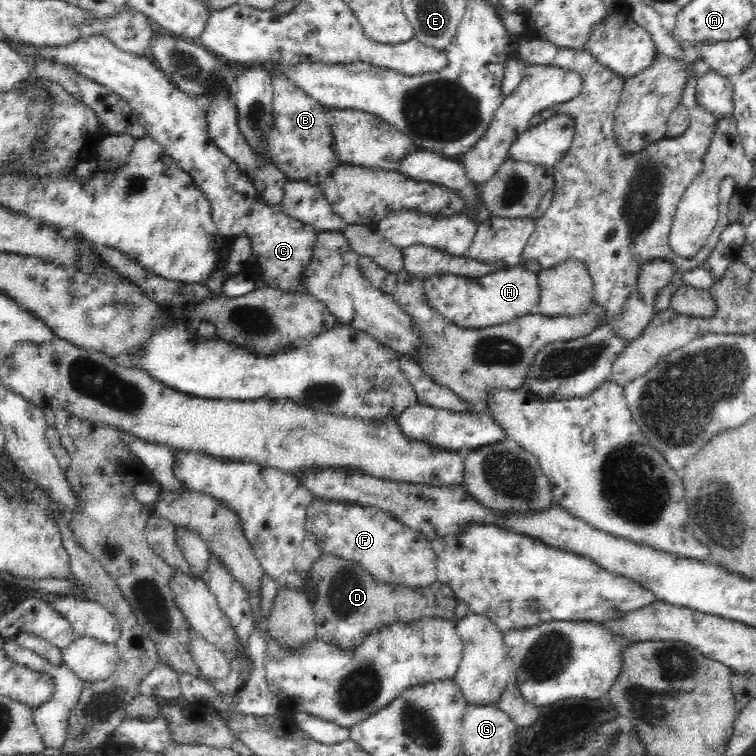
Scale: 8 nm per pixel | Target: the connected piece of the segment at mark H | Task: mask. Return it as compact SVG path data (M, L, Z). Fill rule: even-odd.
M521 265L507 267L480 278L432 275L423 281L423 291L428 304L447 321L469 329L483 329L523 317L534 312L539 301L537 273Z

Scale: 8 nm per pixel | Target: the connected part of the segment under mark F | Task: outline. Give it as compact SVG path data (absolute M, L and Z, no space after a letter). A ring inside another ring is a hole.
M314 497L307 508L305 529L315 541L322 554L336 555L362 565L377 582L392 585L410 586L411 588L426 588L436 582L436 553L430 547L429 538L420 531L402 524L392 513L373 506L358 506L356 504L338 501L326 501Z

